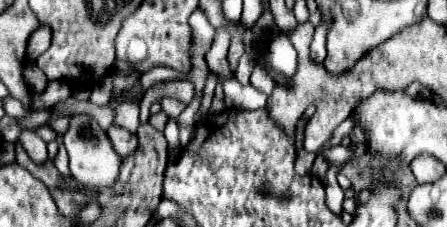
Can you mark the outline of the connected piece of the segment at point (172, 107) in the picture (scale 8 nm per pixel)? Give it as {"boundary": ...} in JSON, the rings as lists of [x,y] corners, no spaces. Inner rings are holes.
{"boundary":[[[162,98],[160,104],[162,104],[162,112],[166,112],[170,118],[178,118],[180,112],[186,108],[186,104],[182,104],[182,102],[174,100],[174,98]]]}

